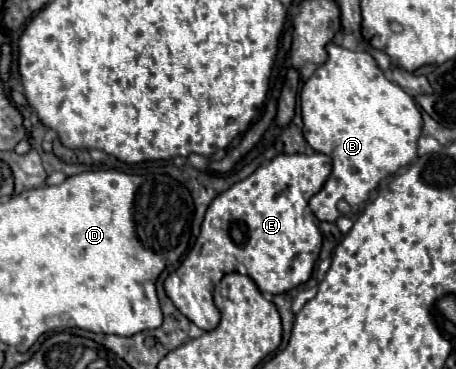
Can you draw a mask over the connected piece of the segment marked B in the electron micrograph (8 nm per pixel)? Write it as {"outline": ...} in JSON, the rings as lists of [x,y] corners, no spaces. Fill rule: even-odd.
{"outline":[[[330,43],[326,51],[326,63],[322,63],[302,85],[300,105],[306,141],[314,151],[332,157],[332,175],[328,177],[324,187],[310,199],[310,209],[320,221],[336,221],[340,217],[336,209],[336,203],[340,199],[346,199],[356,211],[384,177],[396,173],[400,167],[416,159],[416,145],[418,137],[422,135],[422,113],[414,99],[400,85],[384,77],[370,53],[344,49],[334,43]]]}

